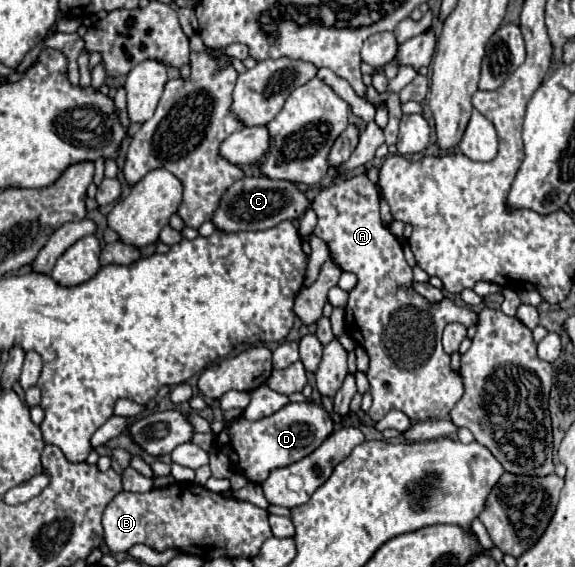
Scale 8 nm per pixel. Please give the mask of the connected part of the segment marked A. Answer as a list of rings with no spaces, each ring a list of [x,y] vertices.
[[[366,174],[336,180],[336,184],[330,188],[320,190],[320,194],[312,200],[312,210],[318,216],[314,234],[328,244],[334,264],[338,264],[344,272],[356,274],[358,278],[358,284],[350,290],[346,304],[346,332],[350,332],[350,336],[370,356],[370,370],[366,374],[372,394],[372,408],[368,412],[370,418],[378,422],[390,410],[402,410],[412,422],[422,422],[426,418],[448,418],[454,404],[462,398],[462,378],[450,370],[450,356],[442,350],[442,330],[450,322],[464,322],[464,326],[470,328],[478,320],[476,312],[470,308],[460,308],[448,298],[438,304],[430,304],[412,288],[412,268],[406,264],[403,245],[386,226],[382,226],[378,192]]]

